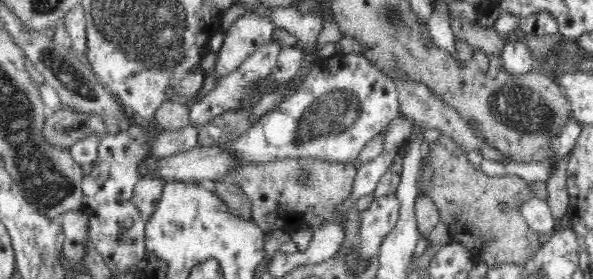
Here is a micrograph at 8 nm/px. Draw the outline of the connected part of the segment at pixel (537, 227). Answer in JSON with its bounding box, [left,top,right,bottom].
[517,197,556,239]

